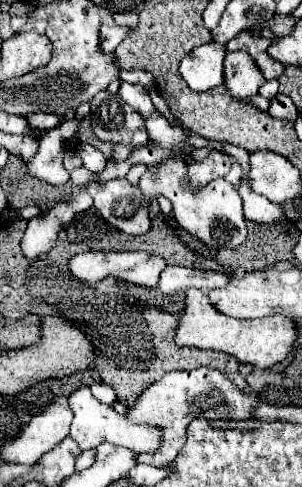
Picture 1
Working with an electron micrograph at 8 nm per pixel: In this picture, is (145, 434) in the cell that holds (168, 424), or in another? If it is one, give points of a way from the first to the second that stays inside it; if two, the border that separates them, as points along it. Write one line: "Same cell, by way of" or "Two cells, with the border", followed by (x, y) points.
Two cells, with the border (125, 416), (131, 423), (154, 425), (155, 427), (158, 427), (158, 432), (160, 432), (160, 445), (154, 453), (134, 452)

